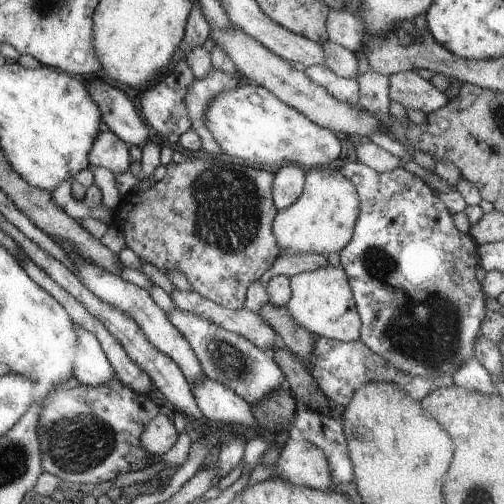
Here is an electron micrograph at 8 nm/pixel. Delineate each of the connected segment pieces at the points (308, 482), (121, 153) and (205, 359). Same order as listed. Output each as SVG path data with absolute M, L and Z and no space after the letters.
M288 439L275 464L276 477L295 485L328 490L335 483L325 452L310 441Z
M104 127L87 154L87 162L95 167L108 169L114 174L126 172L131 167L132 160L129 147L109 128Z
M178 307L166 313L166 318L184 335L200 361L204 374L225 384L248 404L257 403L276 389L289 390L286 377L272 355L245 336L223 329L210 319Z

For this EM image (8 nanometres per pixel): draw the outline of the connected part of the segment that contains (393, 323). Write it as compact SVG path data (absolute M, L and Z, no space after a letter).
M359 161L346 164L340 172L354 183L359 194L359 213L355 222L352 240L339 252L341 265L348 275L355 305L361 318L359 339L366 346L369 346L373 353L379 354L395 369L403 373L425 377L437 374L453 376L457 366L460 366L466 359L474 357L474 343L478 333L481 332L480 324L482 324L487 310L486 294L484 294L476 274L476 269L479 267L477 242L470 236L469 232L464 234L456 228L453 216L444 205L444 202L434 193L435 190L429 184L426 184L423 178L412 174L409 170L400 167L389 173L379 173Z

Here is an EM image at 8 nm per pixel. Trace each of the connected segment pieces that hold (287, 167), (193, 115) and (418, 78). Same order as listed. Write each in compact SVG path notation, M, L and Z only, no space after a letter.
M298 163L282 164L273 170L272 196L278 211L287 209L300 198L306 172Z
M212 67L204 78L196 78L192 82L192 86L188 88L188 94L184 98L184 104L186 104L188 114L190 114L192 129L196 134L199 134L204 150L208 150L212 154L224 152L218 146L218 142L214 140L213 134L210 134L210 130L206 128L204 112L206 112L212 98L216 98L222 92L234 90L241 81L240 76L232 76L232 74L226 74L226 72Z
M400 71L389 76L391 102L406 110L422 110L430 114L448 102L448 96L432 84L427 74L417 71Z

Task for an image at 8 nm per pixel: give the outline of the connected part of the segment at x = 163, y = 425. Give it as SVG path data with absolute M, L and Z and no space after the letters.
M160 413L146 425L141 436L141 445L147 450L148 456L163 455L176 444L179 433L172 419L169 413Z

